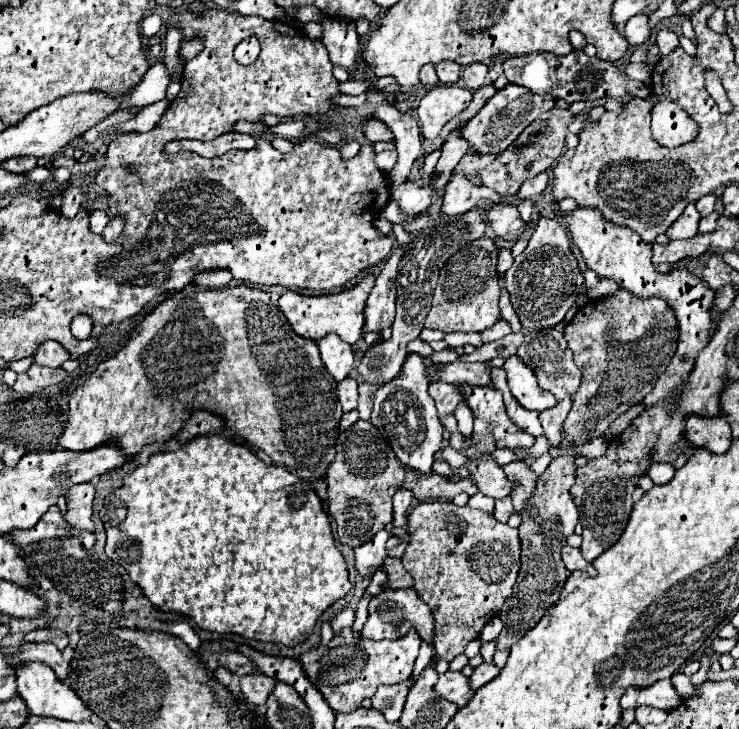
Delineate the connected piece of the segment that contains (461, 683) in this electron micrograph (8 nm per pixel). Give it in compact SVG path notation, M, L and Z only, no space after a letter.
M446 671L438 677L434 693L446 701L454 701L458 707L464 707L474 695L474 691L468 685L468 677L454 671Z

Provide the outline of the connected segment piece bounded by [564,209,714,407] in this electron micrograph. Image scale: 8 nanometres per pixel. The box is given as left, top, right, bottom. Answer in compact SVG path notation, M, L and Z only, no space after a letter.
M576 209L572 215L564 215L564 223L568 225L572 241L582 251L588 269L596 271L600 277L618 283L620 289L628 289L632 295L640 299L660 297L672 309L678 321L678 347L668 369L660 375L654 389L644 397L646 407L668 405L668 393L672 393L672 389L682 389L686 385L686 377L692 373L698 353L710 341L714 291L686 269L658 273L652 263L652 247L644 243L640 235L630 231L628 227L620 227L604 221L598 209Z

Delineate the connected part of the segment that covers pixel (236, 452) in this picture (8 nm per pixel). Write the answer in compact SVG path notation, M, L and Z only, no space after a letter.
M200 435L190 439L186 445L178 447L176 451L166 453L154 453L146 465L136 467L132 473L124 477L124 485L114 489L106 497L106 507L100 509L100 519L106 529L106 555L120 563L132 581L142 587L144 595L162 611L176 611L182 615L192 617L202 629L216 631L216 633L236 633L248 639L260 639L260 641L272 641L282 645L296 645L306 641L316 625L316 619L340 597L344 597L352 583L348 579L346 561L336 547L336 541L330 531L330 519L322 509L322 501L316 495L316 491L310 487L308 481L300 479L296 473L282 465L266 465L262 459L258 459L246 445L234 443L224 435Z

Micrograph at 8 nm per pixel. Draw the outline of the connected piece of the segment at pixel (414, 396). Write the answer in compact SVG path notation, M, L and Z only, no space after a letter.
M410 353L402 365L402 371L392 381L384 383L376 391L374 409L372 409L372 425L380 429L384 439L390 443L396 457L422 473L432 471L434 453L442 447L444 427L438 419L434 401L426 397L426 359L420 353Z

